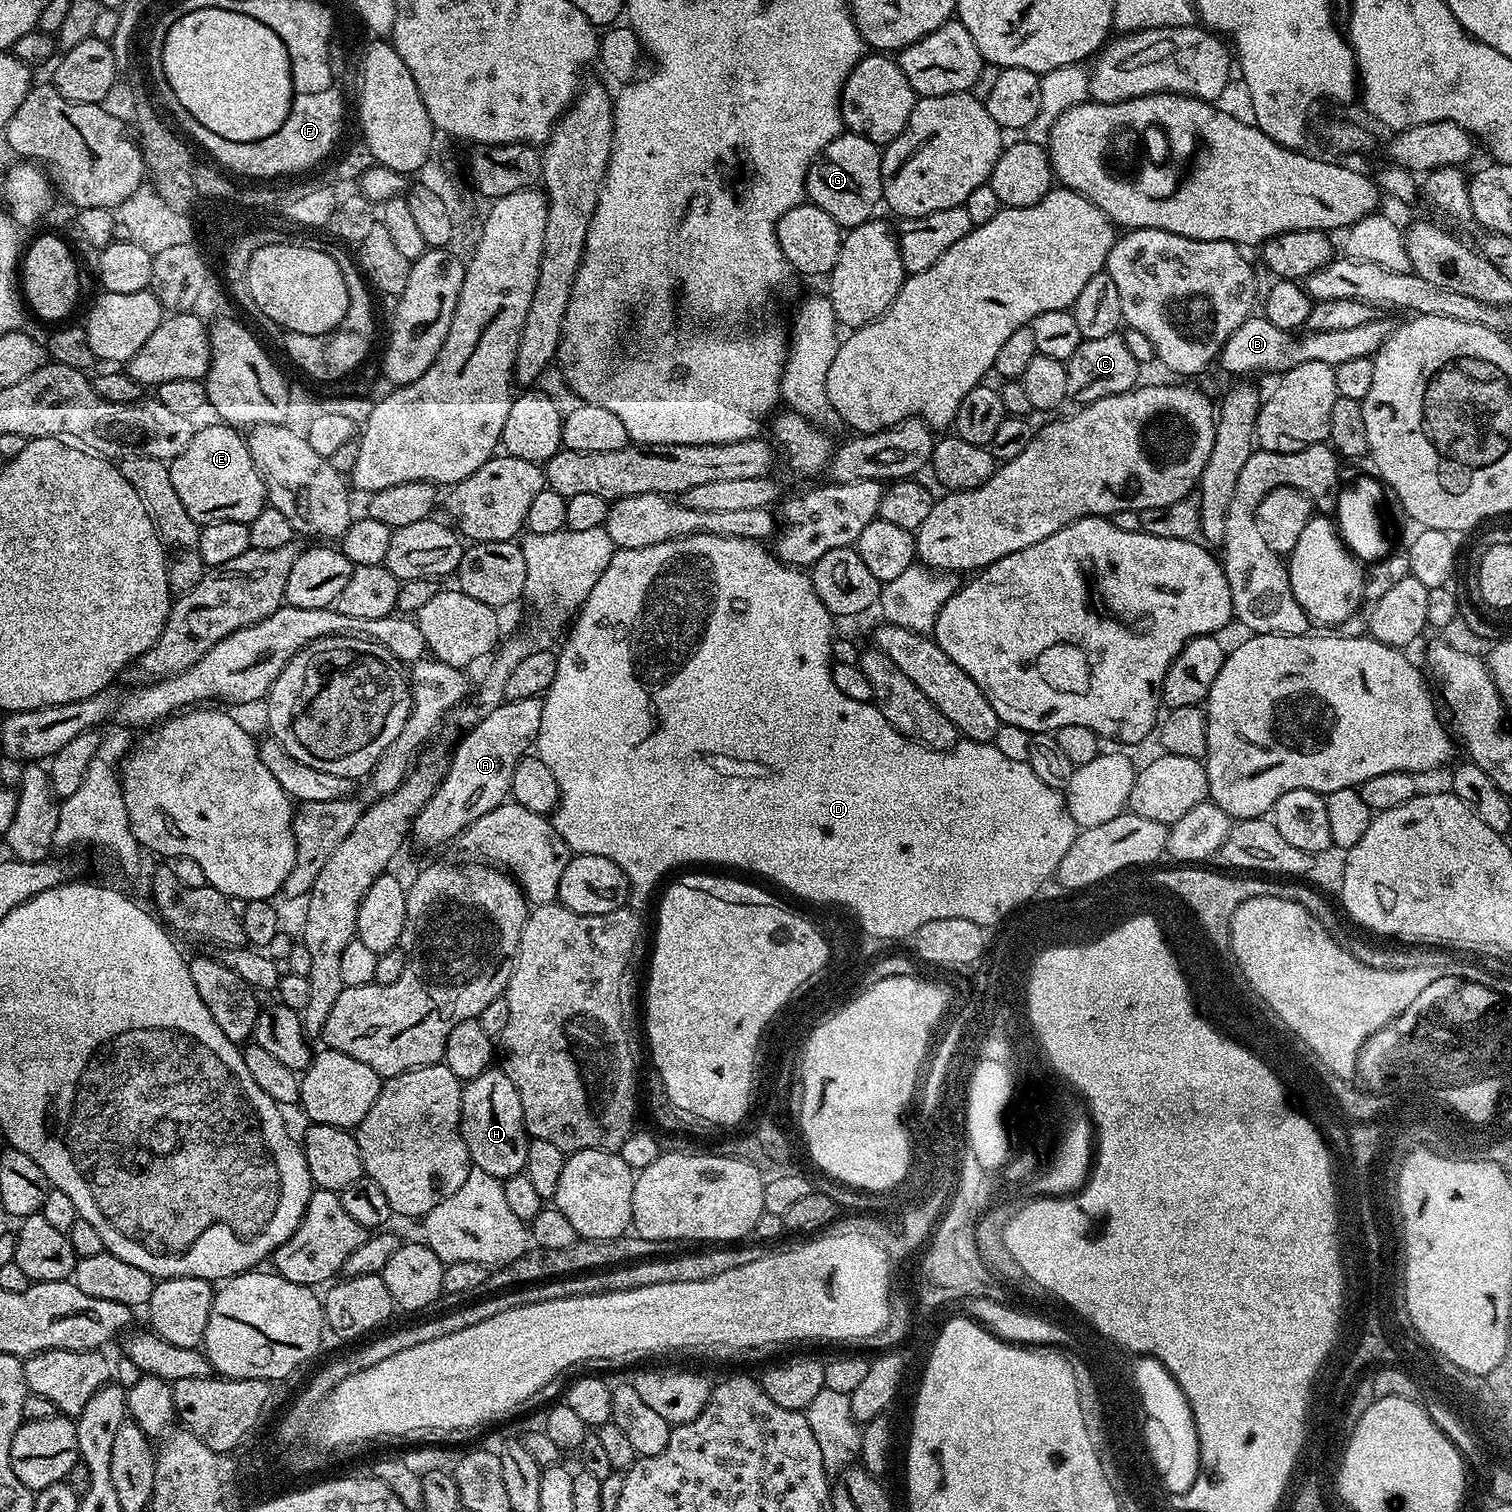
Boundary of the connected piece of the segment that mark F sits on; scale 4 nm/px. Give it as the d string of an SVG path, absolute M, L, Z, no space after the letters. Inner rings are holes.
M333 86L319 94L293 95L286 122L282 122L272 140L264 140L264 144L248 144L248 148L228 144L228 160L232 160L232 166L227 171L234 174L240 168L236 176L244 178L244 168L256 168L256 172L272 172L272 168L276 168L280 178L287 178L291 172L304 172L319 160L326 159L339 142L340 131L344 128L344 96L338 88Z

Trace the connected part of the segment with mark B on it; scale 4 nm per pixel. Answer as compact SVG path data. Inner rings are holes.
M1253 314L1242 322L1242 326L1238 326L1238 330L1234 330L1234 334L1230 334L1230 338L1226 338L1218 357L1218 368L1220 364L1222 371L1236 376L1232 378L1244 378L1247 377L1244 376L1247 372L1276 372L1275 374L1283 374L1290 371L1292 367L1301 366L1304 362L1324 362L1335 366L1342 362L1350 362L1353 358L1371 358L1384 345L1388 335L1392 333L1393 327L1393 321L1377 318L1351 330L1305 331L1303 334L1297 334L1274 326L1274 322L1270 322L1263 314Z

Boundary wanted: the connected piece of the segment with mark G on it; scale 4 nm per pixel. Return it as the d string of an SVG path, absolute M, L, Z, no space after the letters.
M845 131L835 136L822 155L808 171L806 196L811 203L816 204L834 222L838 222L841 229L856 228L873 219L876 207L881 207L884 191L882 190L882 170L880 158L882 152L877 144L862 138L858 134Z

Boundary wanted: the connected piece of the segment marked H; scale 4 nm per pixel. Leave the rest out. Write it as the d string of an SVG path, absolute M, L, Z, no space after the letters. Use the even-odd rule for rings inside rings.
M493 1066L467 1081L460 1093L460 1133L466 1142L468 1159L486 1174L494 1174L501 1182L521 1175L526 1166L526 1150L530 1139L524 1129L522 1102L514 1082L499 1067Z

